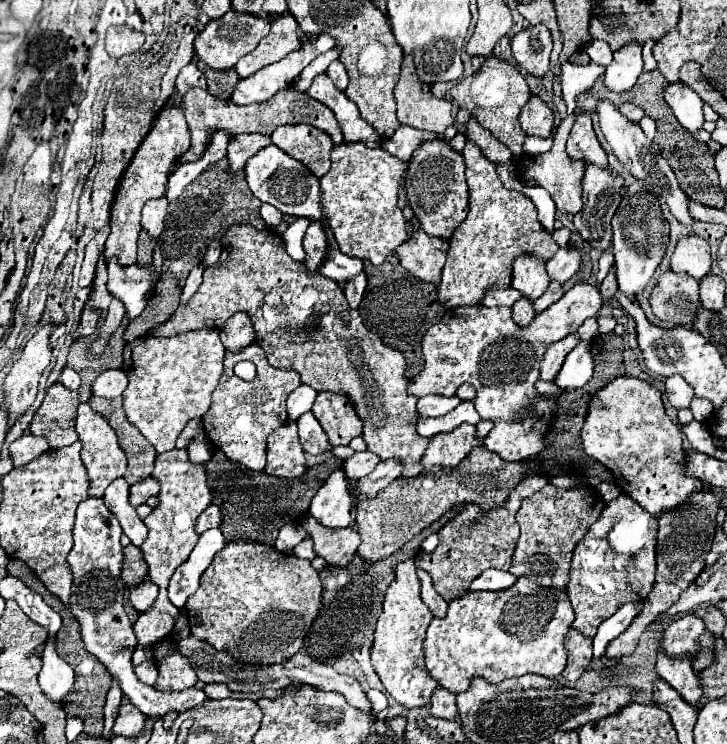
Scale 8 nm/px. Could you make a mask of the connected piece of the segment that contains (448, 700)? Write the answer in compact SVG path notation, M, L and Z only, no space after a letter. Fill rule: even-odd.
M439 687L435 691L435 695L431 697L431 715L439 717L439 719L447 719L447 721L457 721L457 705L455 705L455 693Z

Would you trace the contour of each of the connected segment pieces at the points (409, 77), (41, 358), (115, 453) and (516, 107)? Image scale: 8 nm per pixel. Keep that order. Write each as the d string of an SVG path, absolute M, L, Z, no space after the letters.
M411 55L403 59L401 79L395 87L395 99L397 119L401 125L433 131L437 135L453 125L451 103L433 97L433 93L419 83Z
M47 323L41 327L25 345L19 361L13 363L7 379L5 379L5 403L3 407L11 413L9 421L13 423L17 417L21 417L35 401L37 395L37 383L43 373L43 369L51 361L51 331L53 323Z
M81 403L79 405L79 411L77 411L77 435L79 435L79 441L83 443L83 449L81 449L81 459L87 467L87 473L89 473L89 479L91 479L91 489L89 489L89 495L91 497L103 497L107 485L111 481L115 481L117 477L123 477L125 471L127 471L127 455L121 451L119 447L118 438L115 435L111 435L111 425L103 419L103 415L99 413L93 413L91 407L87 407L87 403Z
M487 57L481 69L459 81L451 89L451 97L459 103L461 109L467 109L481 127L489 129L503 145L507 145L513 153L513 157L523 155L523 143L525 143L525 133L519 125L519 111L527 105L527 99L531 97L531 91L523 79L523 75L509 63L499 61L495 57Z

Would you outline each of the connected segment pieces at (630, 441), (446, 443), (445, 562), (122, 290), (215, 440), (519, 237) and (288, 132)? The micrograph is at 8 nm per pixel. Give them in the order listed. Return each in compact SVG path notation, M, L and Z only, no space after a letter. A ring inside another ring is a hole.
M617 377L613 379L607 387L599 391L589 403L589 413L585 427L581 431L581 443L585 447L585 453L593 457L595 461L603 463L613 475L621 491L627 491L647 513L659 517L667 511L673 511L675 507L683 505L685 499L689 499L693 493L703 491L703 483L699 479L691 479L683 471L683 433L679 425L671 421L671 417L665 413L663 401L661 401L661 391L635 377Z
M469 423L459 425L455 431L431 437L421 459L423 473L431 471L433 467L455 467L477 445L483 445L483 441L475 439L475 425Z
M529 477L523 479L515 491L511 491L511 499L503 507L497 507L493 511L481 511L477 505L467 505L459 515L455 515L437 535L439 545L433 553L419 553L415 557L415 565L431 575L435 591L445 599L451 601L457 595L463 595L471 581L481 575L485 569L509 569L511 557L515 551L515 543L519 539L519 525L515 521L515 513L521 505L521 501L535 491L539 491L549 481L545 477Z
M159 246L154 248L153 263L150 268L137 267L137 265L123 267L123 265L113 263L113 259L109 259L107 291L115 299L121 299L127 311L125 315L127 321L133 321L145 309L149 291L153 289L153 283L157 281L162 265L163 257Z
M251 343L239 353L225 353L225 369L219 379L217 389L213 391L213 401L209 411L203 415L203 427L209 441L221 449L229 459L243 463L253 471L265 469L265 447L271 431L287 423L285 401L301 385L301 379L295 371L285 371L269 365L265 351ZM239 361L251 361L257 367L257 377L253 381L243 381L233 373L233 367Z
M467 141L463 157L467 163L465 175L469 185L469 213L449 239L451 247L443 267L443 279L437 287L439 301L445 309L479 305L489 289L509 287L513 261L519 255L535 255L537 259L547 261L555 255L555 251L559 251L551 233L539 223L531 199L519 191L505 189L495 173L495 165L485 159L479 147Z
M281 125L271 135L273 143L283 149L289 157L301 161L317 179L323 177L329 167L329 153L333 141L327 133L313 125Z

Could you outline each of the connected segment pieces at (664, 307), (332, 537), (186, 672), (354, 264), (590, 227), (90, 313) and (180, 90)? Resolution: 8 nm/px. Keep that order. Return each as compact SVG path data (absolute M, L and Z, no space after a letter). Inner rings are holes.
M667 271L651 293L653 313L673 327L691 327L699 309L699 281Z
M303 513L299 517L303 529L311 535L313 539L313 549L319 557L323 557L327 561L327 565L333 567L347 567L353 559L353 555L357 553L357 547L361 543L357 531L353 529L335 529L331 531L329 527L321 527L319 523L315 523L315 519L311 519L309 513Z
M177 651L165 657L163 661L159 661L157 669L159 669L159 679L155 687L159 691L183 691L197 683L197 675L193 667Z
M337 247L329 251L329 257L325 259L325 263L319 269L325 277L337 281L339 285L351 281L355 275L359 275L363 271L363 261L355 259L355 257L347 257L345 253L341 253Z
M587 165L583 175L583 209L573 217L573 225L581 233L581 237L599 251L607 251L611 247L611 217L615 215L621 203L621 189L623 179L619 175L613 175L611 171L595 165Z
M83 309L83 315L81 315L81 331L79 331L81 337L89 337L95 331L97 317L99 317L99 313L95 309Z
M195 63L185 65L185 67L181 69L181 73L177 75L177 89L175 89L175 95L173 95L173 105L175 105L175 107L181 107L183 95L185 95L191 87L205 87L205 89L207 89L205 77L203 77L203 73L197 69Z

